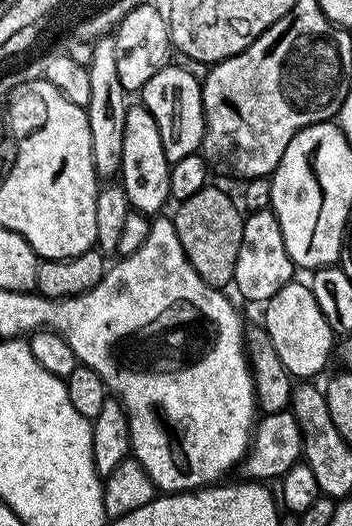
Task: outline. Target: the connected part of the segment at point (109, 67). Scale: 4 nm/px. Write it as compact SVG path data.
M99 36L92 41L91 48L93 53L87 59L91 74L91 98L83 105L87 114L87 126L91 126L91 158L98 177L113 178L120 173L123 162L123 129L127 123L130 101L124 86L119 82L119 70L115 67L114 37Z

